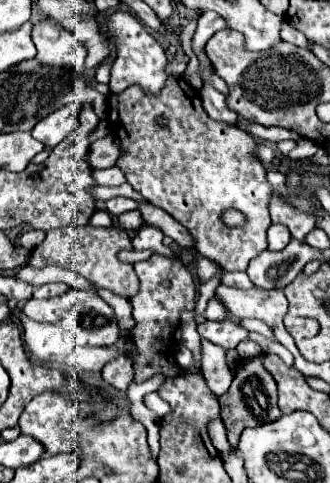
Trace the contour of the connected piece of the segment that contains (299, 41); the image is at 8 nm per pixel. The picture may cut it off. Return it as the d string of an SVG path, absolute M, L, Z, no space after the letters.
M286 19L283 20L280 36L285 42L289 42L307 49L310 47L308 39L305 37L305 35L290 25Z

